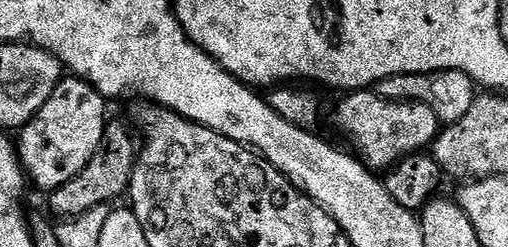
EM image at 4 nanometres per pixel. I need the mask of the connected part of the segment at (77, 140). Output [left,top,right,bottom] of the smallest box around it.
[16,76,107,191]

